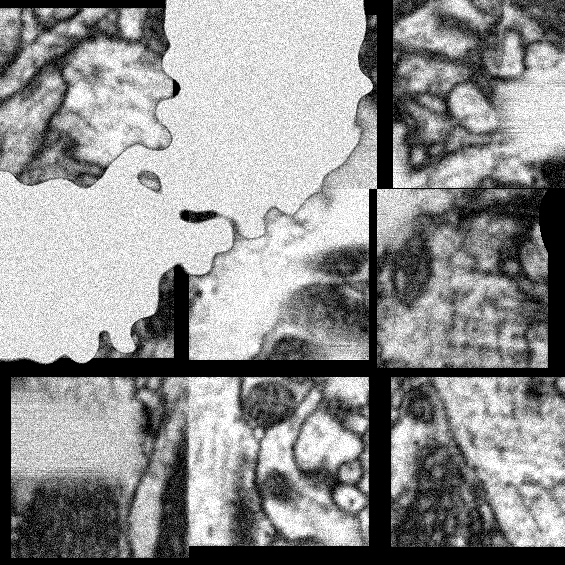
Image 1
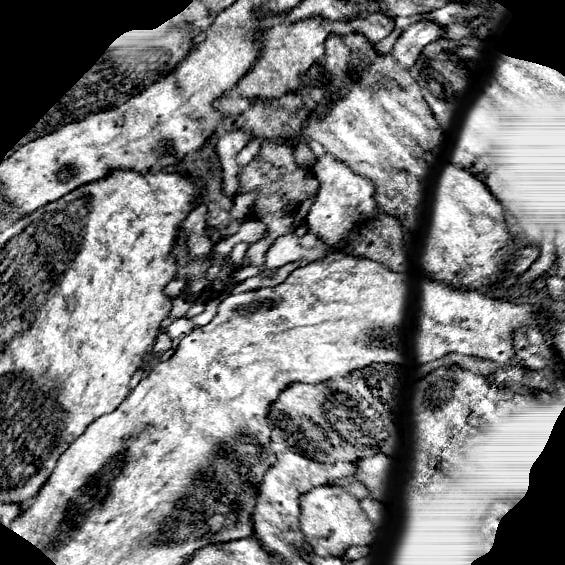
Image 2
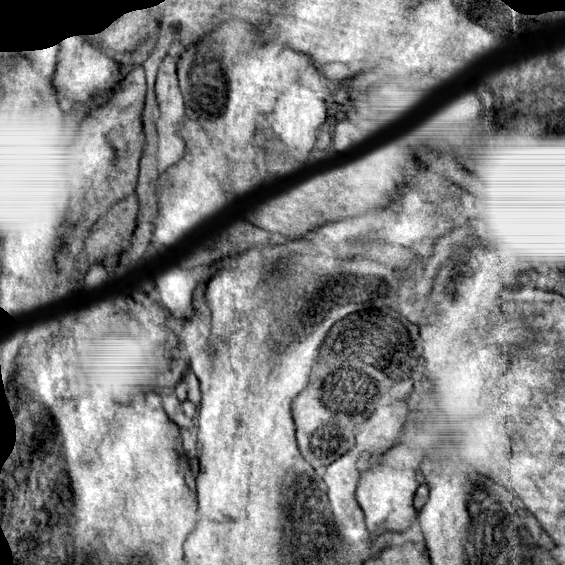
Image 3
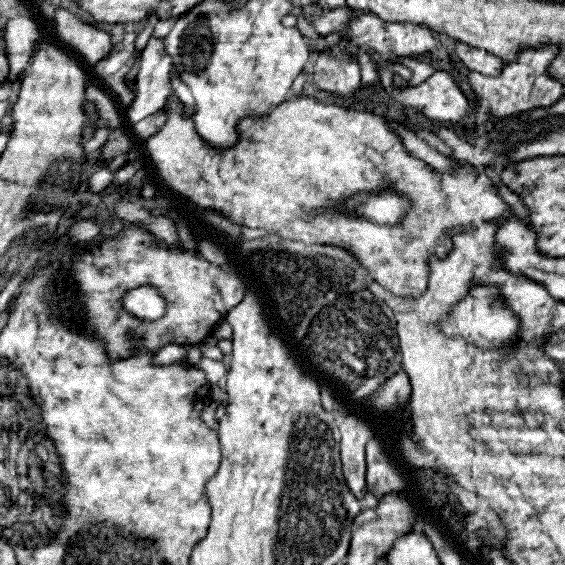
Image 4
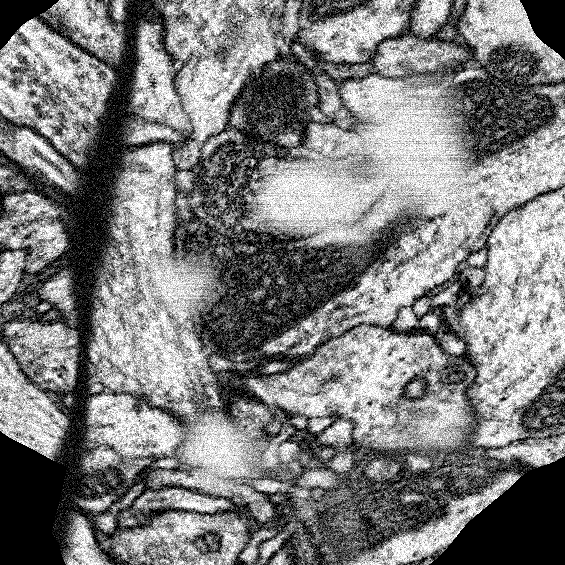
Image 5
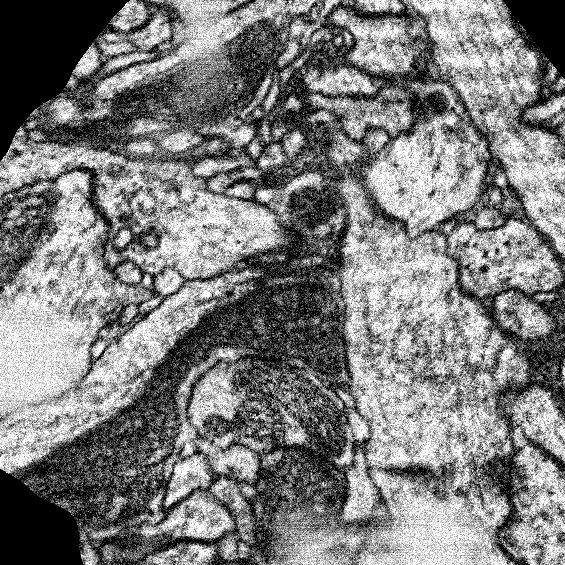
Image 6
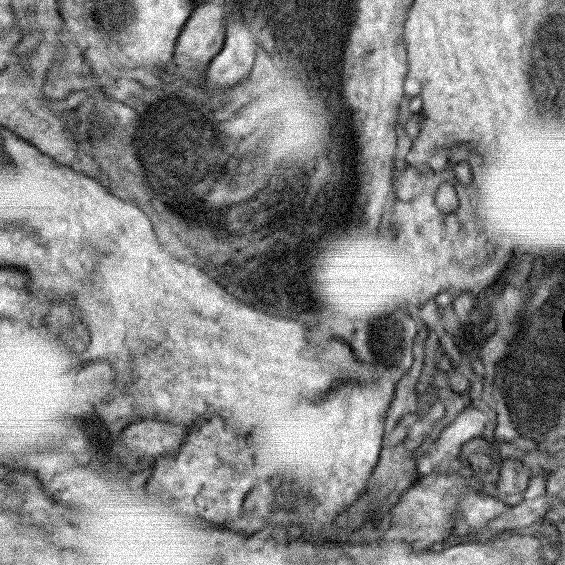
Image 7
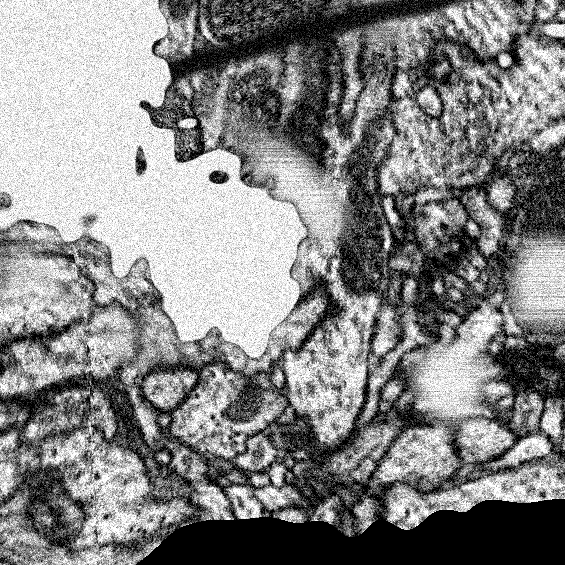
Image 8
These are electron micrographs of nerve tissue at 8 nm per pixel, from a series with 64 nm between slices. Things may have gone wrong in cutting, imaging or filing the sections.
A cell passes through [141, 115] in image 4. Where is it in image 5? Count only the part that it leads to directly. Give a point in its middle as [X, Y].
[154, 501]

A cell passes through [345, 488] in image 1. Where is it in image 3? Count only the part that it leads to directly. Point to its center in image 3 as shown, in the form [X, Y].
[398, 540]

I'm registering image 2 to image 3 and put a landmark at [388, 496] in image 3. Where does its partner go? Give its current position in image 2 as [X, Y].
[332, 528]

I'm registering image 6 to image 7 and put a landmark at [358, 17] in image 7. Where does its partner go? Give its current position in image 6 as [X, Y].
[77, 428]

